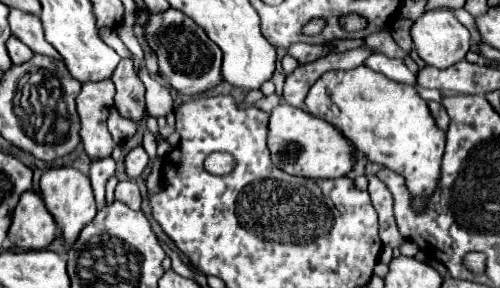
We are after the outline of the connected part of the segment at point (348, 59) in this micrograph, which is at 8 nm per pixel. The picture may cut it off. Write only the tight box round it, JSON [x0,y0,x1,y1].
[282,46,372,108]

